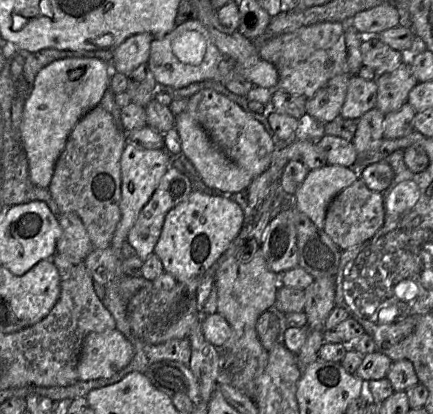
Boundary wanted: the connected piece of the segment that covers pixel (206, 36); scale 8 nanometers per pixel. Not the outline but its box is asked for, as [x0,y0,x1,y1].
[147,18,278,89]

